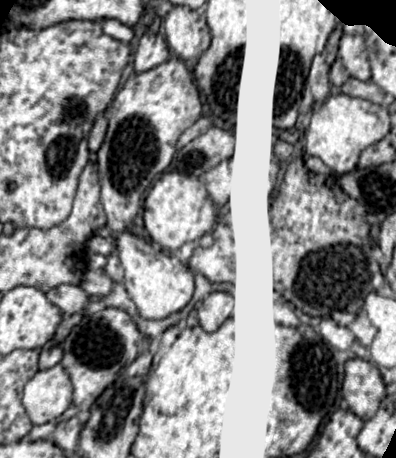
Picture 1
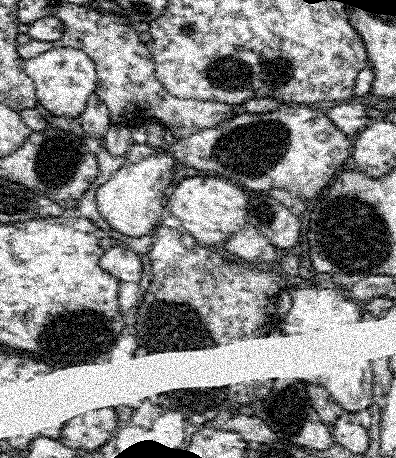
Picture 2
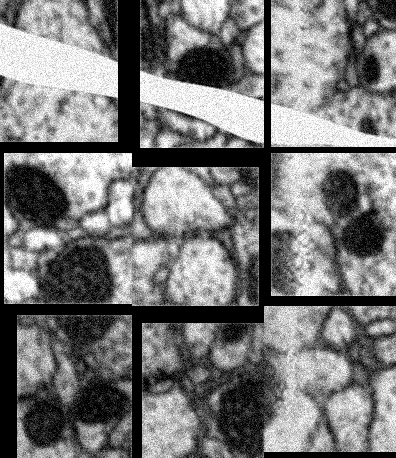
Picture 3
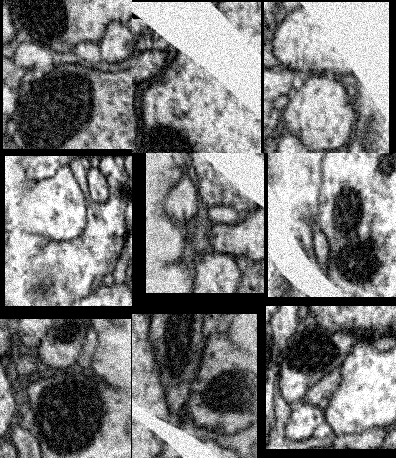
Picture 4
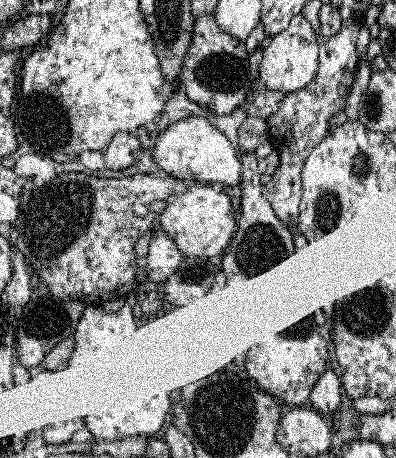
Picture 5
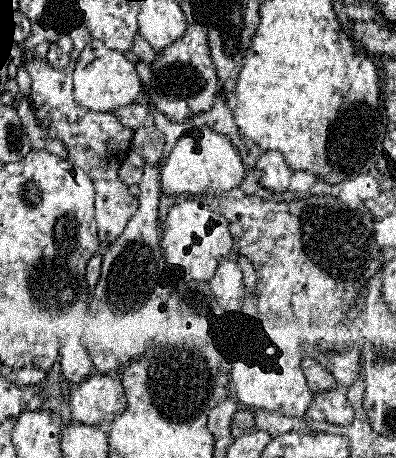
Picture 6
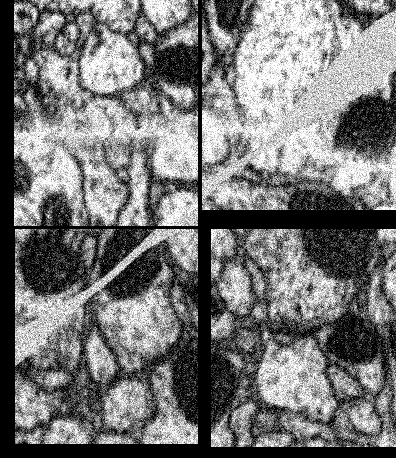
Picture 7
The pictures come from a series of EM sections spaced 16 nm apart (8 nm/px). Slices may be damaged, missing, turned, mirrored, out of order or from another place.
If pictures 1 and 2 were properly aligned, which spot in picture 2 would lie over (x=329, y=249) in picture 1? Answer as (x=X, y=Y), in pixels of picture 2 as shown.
(x=205, y=333)

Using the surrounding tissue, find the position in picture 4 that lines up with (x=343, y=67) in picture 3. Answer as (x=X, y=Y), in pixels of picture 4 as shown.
(x=113, y=265)

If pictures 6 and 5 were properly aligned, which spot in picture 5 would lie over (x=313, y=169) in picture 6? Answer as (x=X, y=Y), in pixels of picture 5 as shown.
(x=81, y=149)

